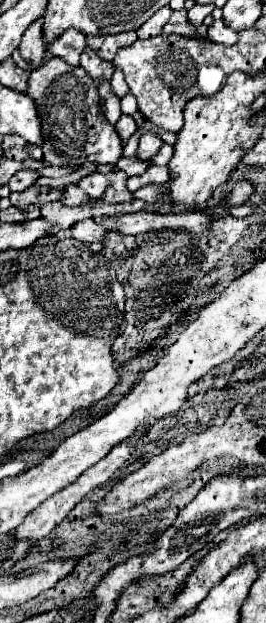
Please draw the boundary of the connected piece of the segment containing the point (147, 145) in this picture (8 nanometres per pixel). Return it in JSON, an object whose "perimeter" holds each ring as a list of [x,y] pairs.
{"perimeter":[[[145,133],[145,135],[141,135],[141,139],[139,139],[139,159],[141,161],[149,161],[155,153],[157,153],[157,149],[161,147],[161,139],[159,139],[159,135],[155,135],[155,133]]]}

